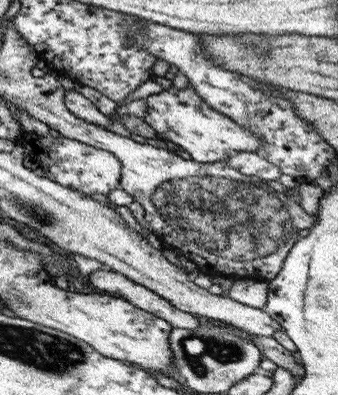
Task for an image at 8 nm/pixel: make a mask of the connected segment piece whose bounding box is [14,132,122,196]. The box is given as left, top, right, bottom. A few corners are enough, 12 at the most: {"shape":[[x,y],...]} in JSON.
{"shape":[[64,136],[14,140],[54,182],[88,194],[120,188],[111,152]]}

